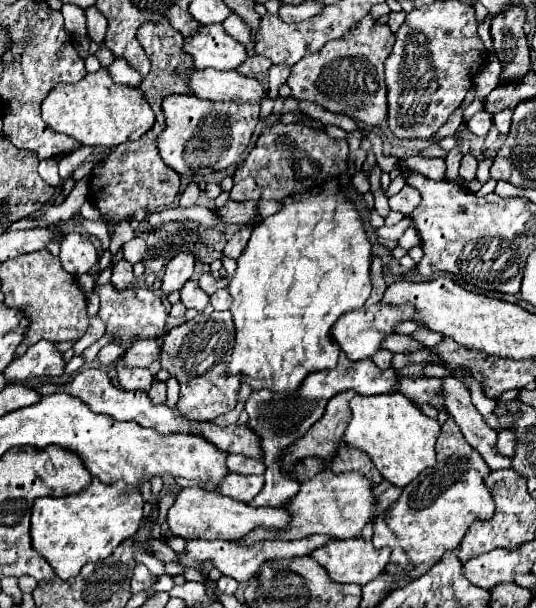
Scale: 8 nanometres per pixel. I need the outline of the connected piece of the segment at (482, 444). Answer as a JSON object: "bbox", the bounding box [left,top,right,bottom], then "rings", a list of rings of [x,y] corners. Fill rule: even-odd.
{"bbox":[437,377,511,469],"rings":[[[443,377],[441,387],[437,391],[443,399],[443,407],[451,413],[455,423],[459,425],[467,443],[481,453],[489,469],[505,469],[511,467],[511,459],[503,457],[495,451],[497,433],[483,421],[479,411],[471,403],[471,395],[465,385],[455,377]]]}

